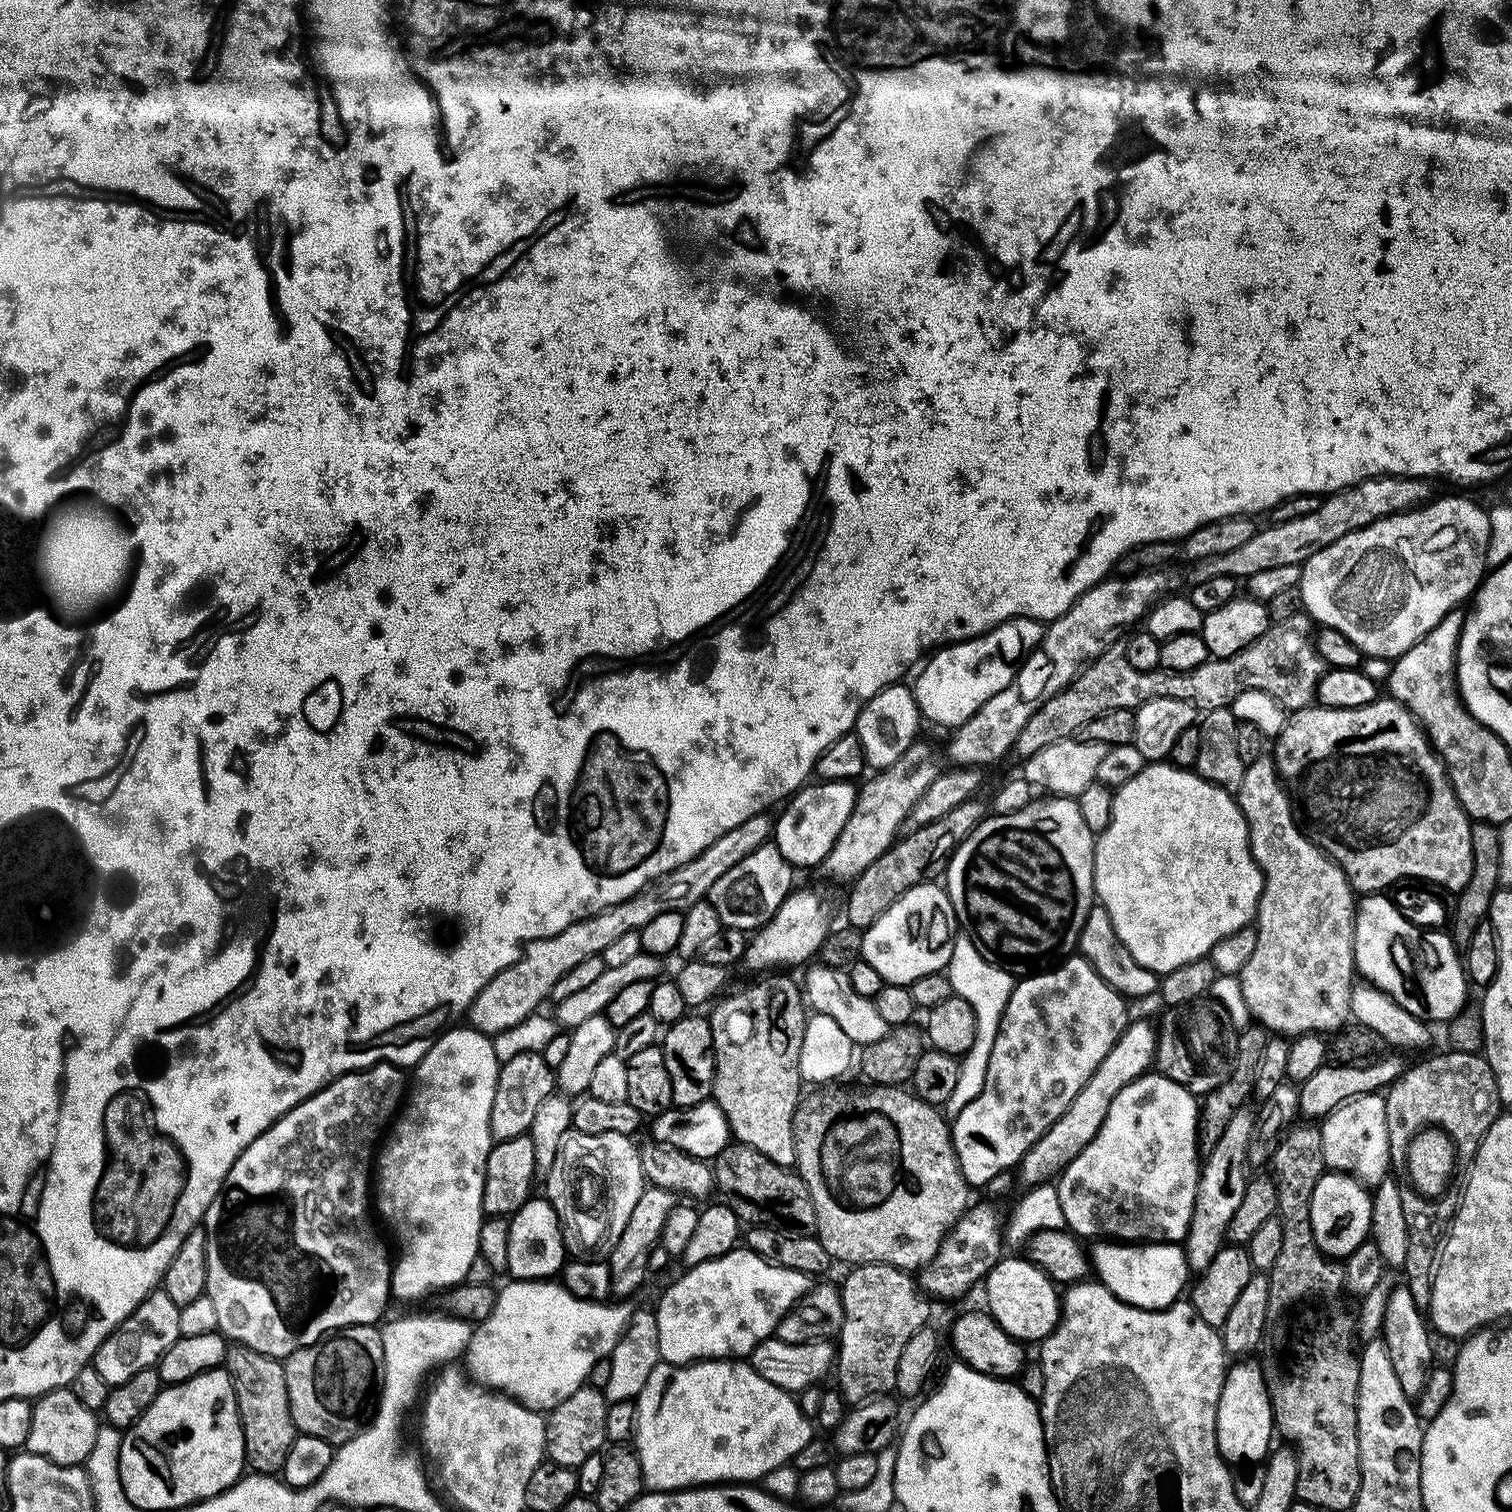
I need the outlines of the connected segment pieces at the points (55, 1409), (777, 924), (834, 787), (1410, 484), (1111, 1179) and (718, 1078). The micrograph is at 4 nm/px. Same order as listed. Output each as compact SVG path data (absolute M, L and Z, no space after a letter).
M56 1388L53 1392L46 1392L32 1405L27 1451L55 1464L83 1465L90 1450L94 1450L94 1438L98 1427L96 1417L98 1420L97 1413L83 1405L68 1388Z
M808 888L802 889L801 892L793 890L763 928L749 939L743 963L749 964L756 974L763 973L765 970L783 969L780 968L783 964L800 964L811 956L813 959L819 953L829 931L828 912L824 909L823 898Z
M847 780L812 782L799 789L783 805L784 813L774 820L774 843L782 858L786 858L793 869L812 868L815 864L817 867L823 863L838 834L842 832L842 826L856 809L856 787L855 783Z
M1372 476L1357 484L1352 484L1340 492L1325 495L1321 499L1318 510L1310 510L1310 514L1302 514L1293 520L1277 520L1269 523L1269 528L1261 527L1242 546L1230 550L1226 554L1207 556L1205 560L1197 560L1191 565L1195 582L1206 582L1206 578L1215 576L1235 576L1247 578L1254 574L1275 573L1281 568L1302 566L1318 550L1330 546L1330 542L1338 542L1346 534L1359 528L1365 528L1370 522L1393 516L1395 512L1408 512L1433 499L1434 492L1427 479L1418 476Z
M1145 1074L1118 1090L1090 1146L1064 1167L1055 1181L1067 1231L1080 1238L1096 1236L1092 1238L1111 1238L1116 1242L1183 1242L1192 1227L1192 1215L1196 1209L1202 1165L1199 1130L1200 1104L1197 1097L1170 1078Z
M784 974L761 975L749 988L726 997L710 1012L716 1059L711 1099L722 1110L729 1133L739 1143L791 1169L796 1163L794 1119L802 1087L800 1051L806 1000L797 981L795 984L790 977L780 975Z

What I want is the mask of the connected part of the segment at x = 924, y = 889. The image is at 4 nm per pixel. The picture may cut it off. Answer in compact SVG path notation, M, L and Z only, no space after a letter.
M936 882L919 884L906 890L902 898L894 901L866 929L860 947L862 959L870 962L870 966L874 966L874 970L878 970L878 974L887 983L905 986L913 984L926 974L947 969L948 959L952 956L949 944L953 939L952 928L955 924L956 915L947 891Z

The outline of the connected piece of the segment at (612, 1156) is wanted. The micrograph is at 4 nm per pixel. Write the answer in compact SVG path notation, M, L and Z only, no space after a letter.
M573 1131L564 1137L557 1157L543 1181L543 1195L554 1206L569 1257L585 1260L607 1258L618 1246L630 1214L646 1187L640 1148L632 1136L582 1134Z

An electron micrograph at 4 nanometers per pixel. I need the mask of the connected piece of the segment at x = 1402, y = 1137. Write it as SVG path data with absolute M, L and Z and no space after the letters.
M1449 1051L1440 1052L1437 1056L1428 1056L1425 1060L1418 1061L1413 1068L1412 1065L1405 1067L1398 1079L1387 1089L1384 1105L1386 1106L1387 1122L1390 1125L1389 1143L1391 1145L1407 1145L1409 1140L1414 1137L1415 1127L1396 1126L1396 1124L1406 1121L1411 1112L1428 1111L1425 1123L1443 1129L1456 1144L1461 1144L1461 1142L1479 1143L1486 1130L1492 1125L1494 1113L1497 1111L1495 1108L1496 1104L1498 1105L1498 1097L1496 1095L1496 1079L1492 1073L1490 1062L1479 1051Z

